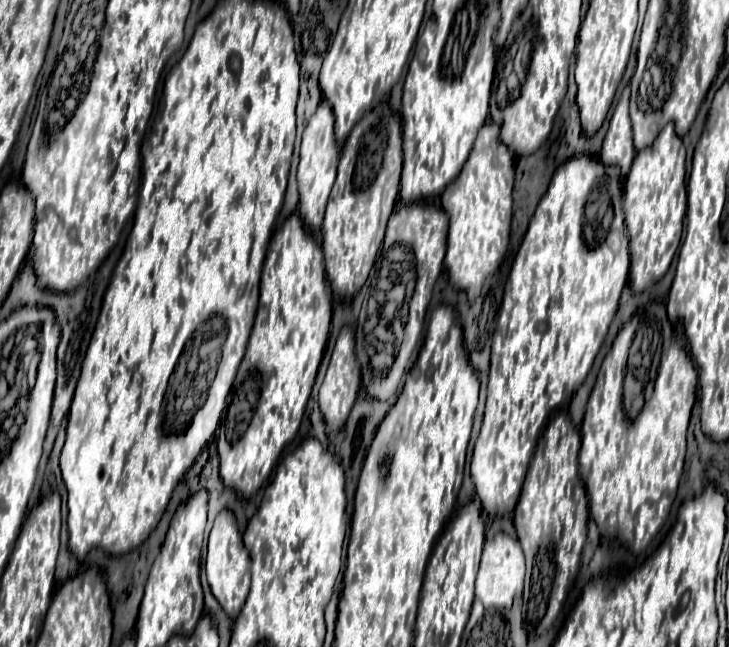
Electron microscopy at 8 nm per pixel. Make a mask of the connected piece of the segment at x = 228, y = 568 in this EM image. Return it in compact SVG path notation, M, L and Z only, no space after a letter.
M231 510L219 512L219 516L215 518L215 524L213 524L213 530L209 534L209 552L207 552L205 570L207 570L207 582L211 586L213 596L217 598L217 602L221 604L221 608L225 610L225 614L231 620L235 620L239 616L239 612L247 600L247 594L249 594L251 560L247 560L247 558L249 558L249 552L245 550L245 546L241 542L241 534L237 530L233 512Z

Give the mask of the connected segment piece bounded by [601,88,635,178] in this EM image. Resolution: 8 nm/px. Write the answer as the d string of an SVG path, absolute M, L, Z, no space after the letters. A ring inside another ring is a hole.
M627 88L613 112L609 132L605 136L601 150L601 162L605 166L619 166L621 178L625 178L629 174L629 166L633 158L635 158L635 148L633 148L633 132L629 118L629 88Z

